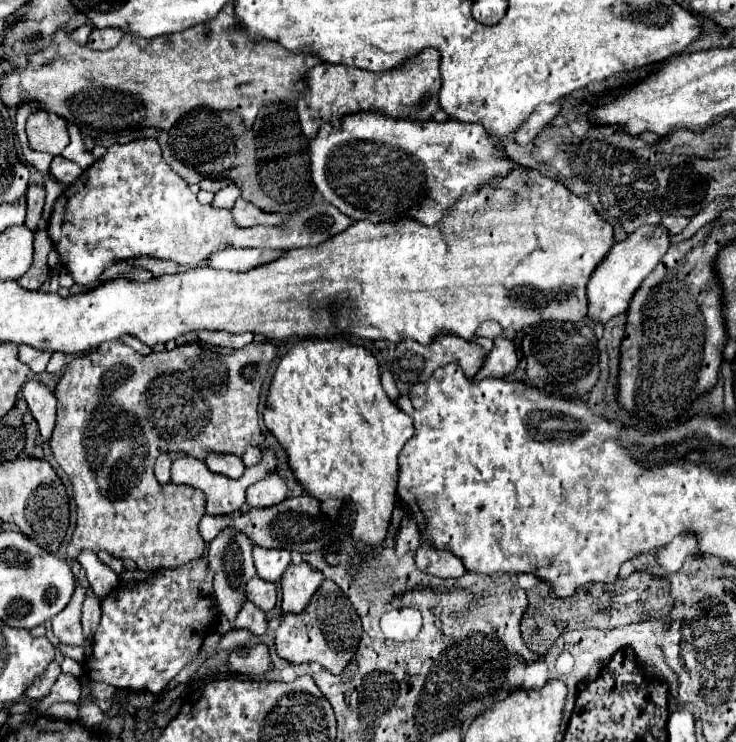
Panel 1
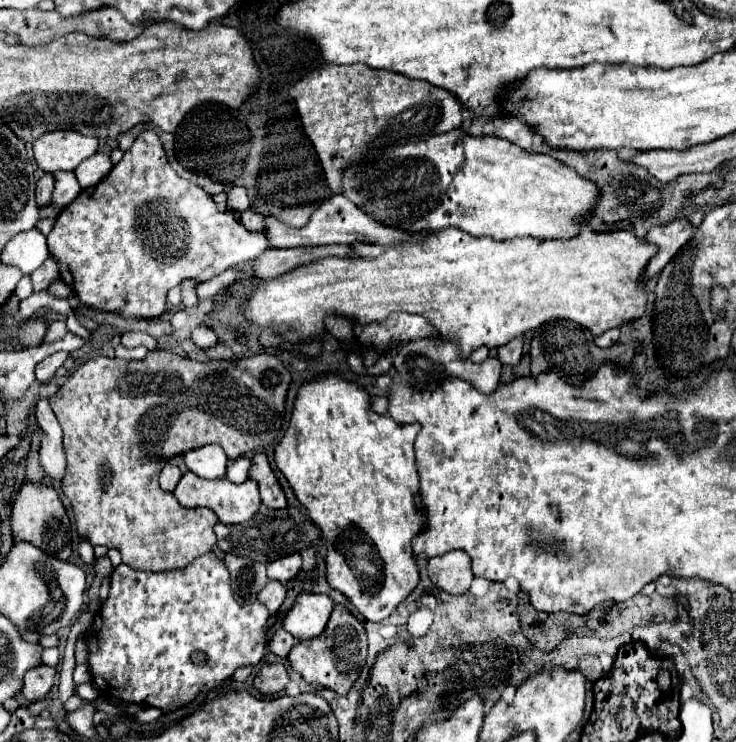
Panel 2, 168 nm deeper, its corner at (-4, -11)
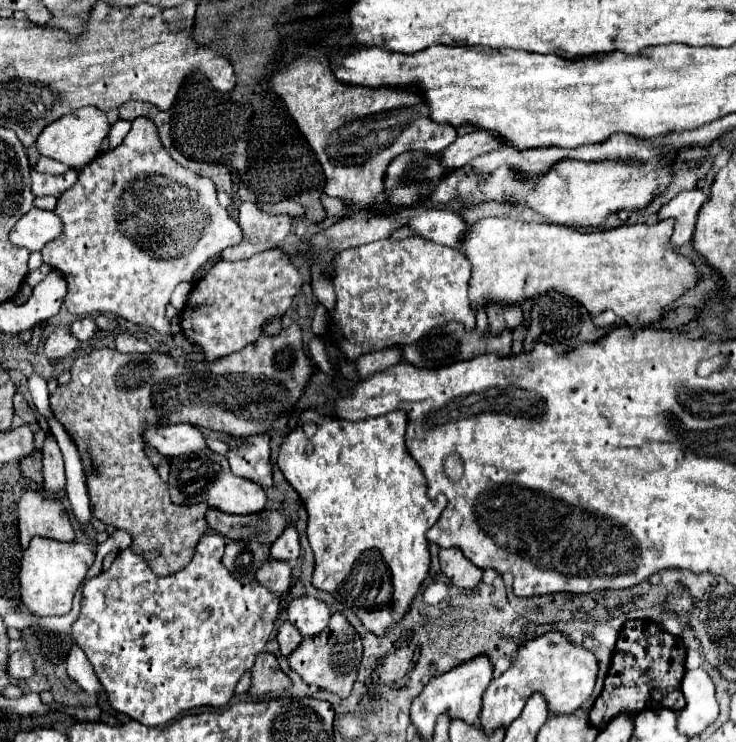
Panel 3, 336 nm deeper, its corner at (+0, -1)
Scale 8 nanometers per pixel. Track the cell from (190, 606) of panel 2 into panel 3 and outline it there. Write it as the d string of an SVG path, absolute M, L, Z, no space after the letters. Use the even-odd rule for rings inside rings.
M208 533L200 539L188 567L170 577L158 577L140 555L132 549L122 549L108 571L84 583L82 611L72 627L72 637L92 663L116 711L144 725L162 725L194 707L224 707L234 695L240 675L264 651L274 631L280 599L258 583L242 585L236 581L222 565L222 553L224 539Z

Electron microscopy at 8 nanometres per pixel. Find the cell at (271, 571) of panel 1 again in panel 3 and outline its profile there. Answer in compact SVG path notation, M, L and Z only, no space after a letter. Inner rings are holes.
M292 525L276 539L270 547L270 557L284 563L294 563L298 559L298 533Z

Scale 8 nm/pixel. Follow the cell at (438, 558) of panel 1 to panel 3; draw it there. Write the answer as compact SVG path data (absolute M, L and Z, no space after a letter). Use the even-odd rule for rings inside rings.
M456 547L442 549L438 557L440 557L442 573L452 581L452 585L456 585L460 589L472 589L480 583L482 569L472 565L464 557L464 553L460 553L460 549L456 549Z

